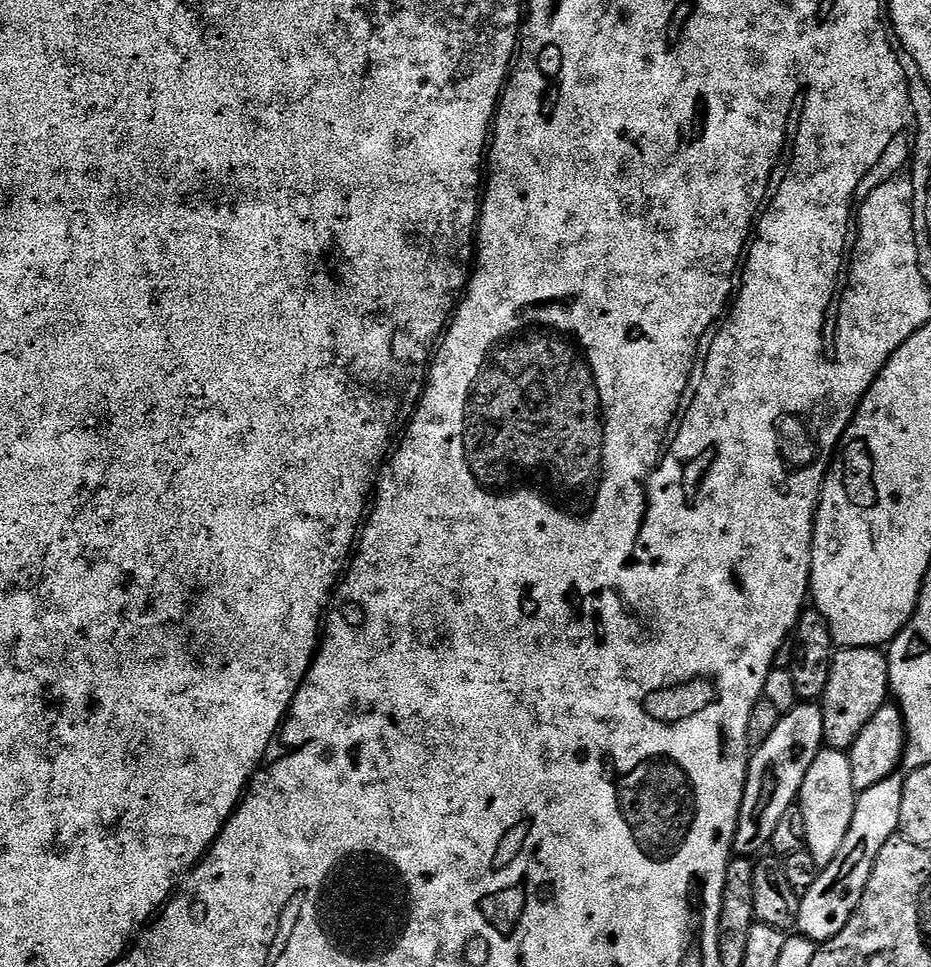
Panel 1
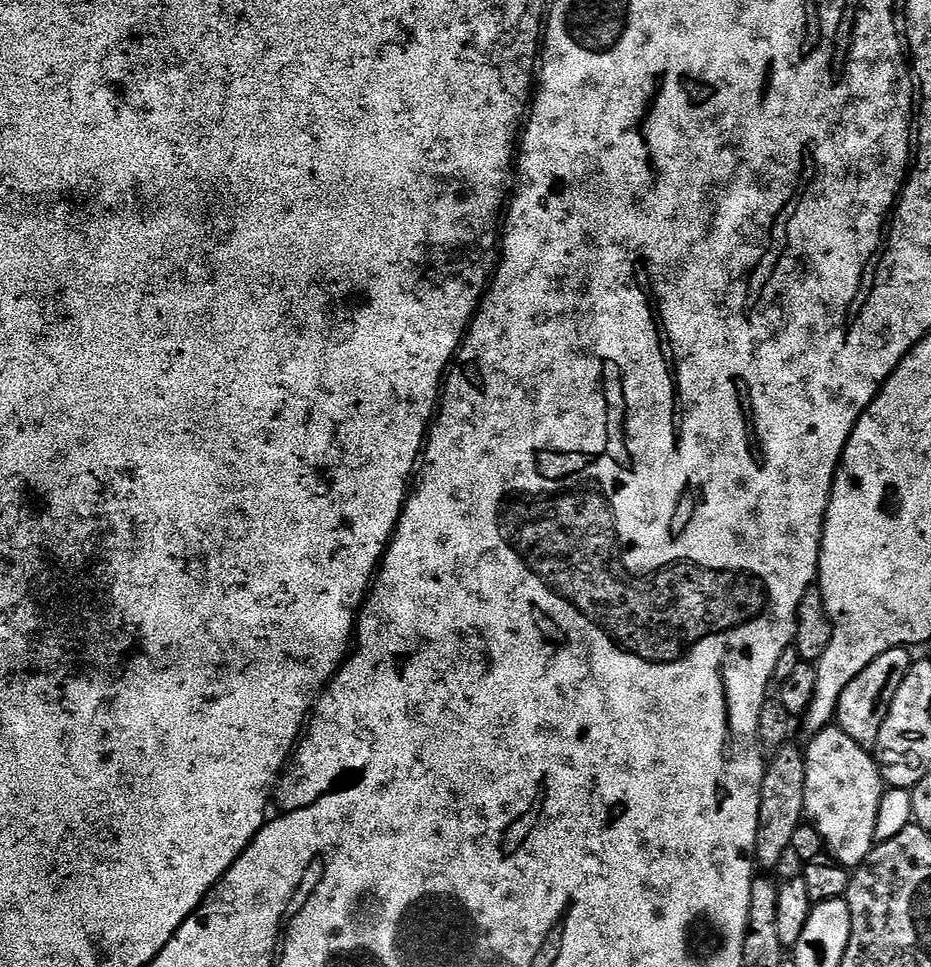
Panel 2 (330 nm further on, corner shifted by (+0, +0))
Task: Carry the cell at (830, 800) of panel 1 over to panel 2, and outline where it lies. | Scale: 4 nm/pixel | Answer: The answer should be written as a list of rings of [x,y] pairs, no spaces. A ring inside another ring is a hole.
[[[838,726],[823,728],[806,744],[806,802],[807,819],[823,838],[831,859],[854,870],[872,853],[876,839],[878,806],[886,785],[873,753],[863,748],[850,734]]]

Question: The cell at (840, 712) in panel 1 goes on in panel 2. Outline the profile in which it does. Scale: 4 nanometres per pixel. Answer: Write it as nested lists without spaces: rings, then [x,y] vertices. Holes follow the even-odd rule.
[[[891,648],[886,650],[850,686],[842,690],[842,698],[836,707],[835,723],[854,742],[858,742],[863,748],[871,749],[878,742],[878,734],[882,734],[882,722],[886,722],[886,714],[890,710],[890,702],[894,702],[894,694],[898,694],[898,686],[902,686],[902,678],[912,668],[914,663],[913,653],[906,648]]]

